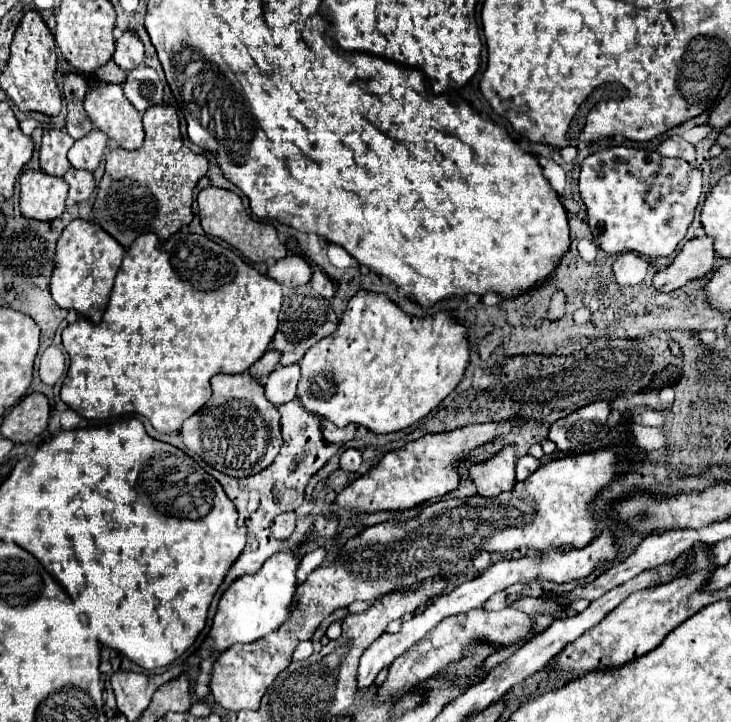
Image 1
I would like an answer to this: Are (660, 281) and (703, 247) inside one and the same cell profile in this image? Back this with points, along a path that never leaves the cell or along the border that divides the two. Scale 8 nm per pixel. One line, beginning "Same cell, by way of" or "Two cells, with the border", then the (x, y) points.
Same cell, by way of (681, 262)

